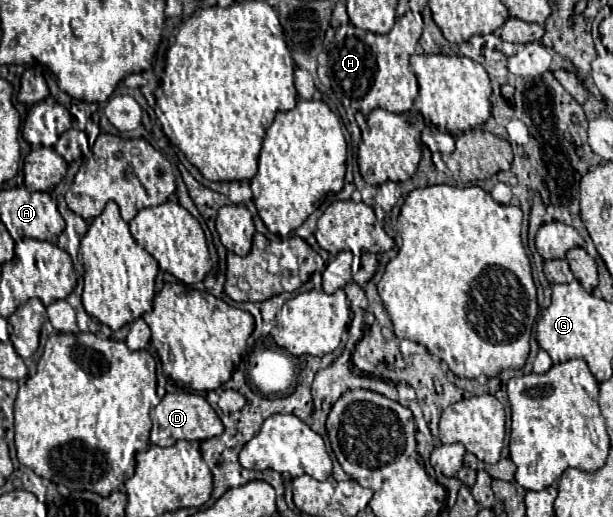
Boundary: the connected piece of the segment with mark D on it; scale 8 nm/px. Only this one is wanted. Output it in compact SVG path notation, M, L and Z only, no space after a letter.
M186 391L166 393L162 397L162 401L152 409L152 413L154 413L156 421L152 423L150 441L158 447L174 445L180 439L184 439L184 441L204 441L204 439L216 437L224 431L224 425L220 423L216 411L198 393L186 393Z

